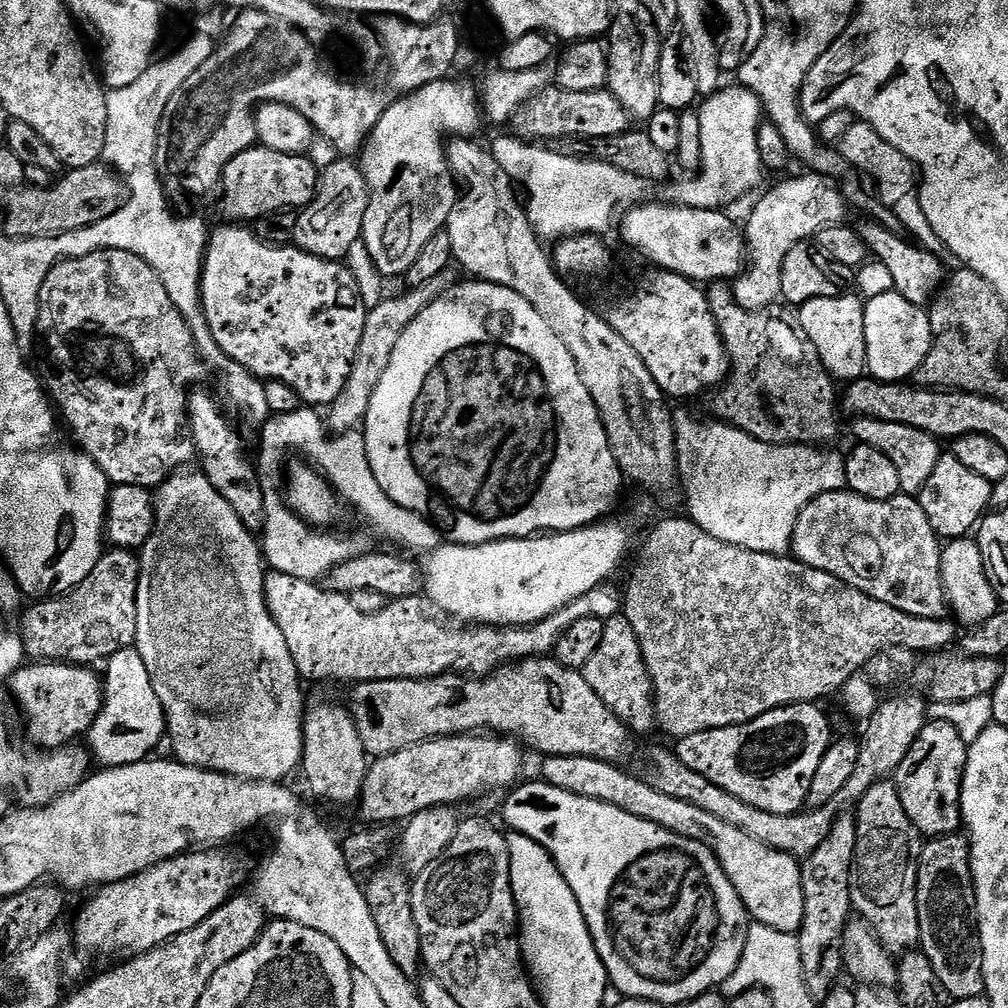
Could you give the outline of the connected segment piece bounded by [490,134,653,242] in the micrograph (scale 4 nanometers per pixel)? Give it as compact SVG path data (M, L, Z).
M511 134L498 137L490 145L490 151L512 181L523 191L524 188L528 191L528 200L526 196L528 221L532 223L532 229L537 236L545 241L556 242L574 235L602 234L611 222L613 225L617 215L616 209L635 207L647 203L653 197L651 196L653 183L649 177L630 174L615 164L602 163L600 160L560 155L549 147L527 143Z

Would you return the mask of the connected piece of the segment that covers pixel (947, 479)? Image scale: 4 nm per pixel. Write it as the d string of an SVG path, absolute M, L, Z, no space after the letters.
M950 454L941 455L938 466L934 466L934 474L926 481L926 486L918 494L922 510L926 510L926 518L930 518L930 526L934 526L937 537L964 538L968 532L979 525L982 517L989 511L992 503L993 481L974 474L974 470L966 470L958 458Z

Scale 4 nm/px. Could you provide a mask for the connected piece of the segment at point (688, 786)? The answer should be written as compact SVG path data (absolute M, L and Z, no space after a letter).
M920 694L915 695L896 696L893 700L884 698L879 701L876 712L866 721L868 729L865 730L864 737L859 737L858 762L854 766L854 774L850 774L850 782L846 782L846 786L842 786L842 790L834 800L823 804L821 808L801 810L795 816L779 816L778 814L770 814L766 810L758 810L758 806L750 806L750 802L742 802L742 798L734 798L734 794L730 794L730 790L722 790L722 786L718 786L710 778L698 774L698 770L690 770L690 766L686 766L680 761L679 755L672 753L671 756L668 752L660 752L653 758L652 769L646 773L646 779L662 794L670 794L670 798L678 798L681 802L690 802L690 806L698 806L698 810L706 810L706 814L714 814L714 818L734 826L734 830L742 830L742 834L750 837L751 840L757 840L759 844L765 844L768 848L779 852L803 858L809 856L814 850L818 850L818 846L822 842L826 842L826 834L830 834L832 822L841 810L859 804L862 794L866 794L866 790L870 790L870 786L874 786L879 780L889 779L902 762L902 758L906 758L906 754L910 754L910 746L914 746L918 734L923 732L925 723L930 716L930 708L925 697Z

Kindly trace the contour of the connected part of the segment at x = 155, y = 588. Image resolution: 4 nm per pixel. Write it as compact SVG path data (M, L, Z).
M177 470L155 489L154 523L150 538L139 553L140 581L136 583L136 642L134 651L142 658L146 666L146 674L150 674L150 682L154 686L154 694L158 694L158 702L164 711L166 736L172 739L171 755L179 763L188 764L191 768L202 768L210 772L225 772L227 776L241 776L244 780L287 781L292 771L301 767L304 758L304 713L306 703L300 693L302 677L294 666L294 658L290 658L290 646L286 646L286 634L274 622L264 597L264 577L266 563L261 552L261 541L234 514L226 498L210 486L203 471Z

